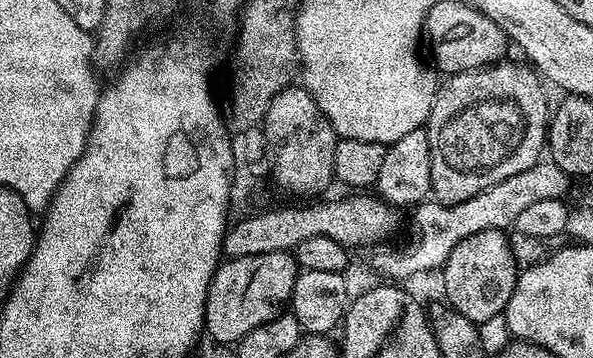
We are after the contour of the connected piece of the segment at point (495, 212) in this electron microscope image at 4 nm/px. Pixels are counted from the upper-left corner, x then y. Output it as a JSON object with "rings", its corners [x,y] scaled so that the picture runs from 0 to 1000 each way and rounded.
{"rings":[[[931,453],[921,458],[894,458],[875,466],[870,486],[863,486],[857,497],[850,497],[843,508],[836,508],[830,520],[823,520],[809,542],[803,542],[796,553],[789,553],[782,564],[769,564],[767,570],[749,570],[744,564],[713,564],[696,584],[698,617],[691,626],[691,673],[686,682],[664,682],[666,676],[646,676],[629,696],[631,704],[624,715],[624,737],[637,760],[646,760],[646,774],[656,777],[664,788],[685,788],[690,771],[705,771],[710,760],[725,760],[744,751],[750,737],[755,709],[762,709],[762,698],[769,698],[769,687],[776,687],[776,676],[782,676],[782,665],[789,665],[796,654],[809,654],[809,642],[860,642],[867,637],[870,609],[877,609],[877,598],[889,575],[897,575],[904,564],[917,564],[917,553],[931,553],[933,559],[946,559],[956,542],[965,494],[951,486],[951,475],[944,475],[944,464],[938,464]]]}

